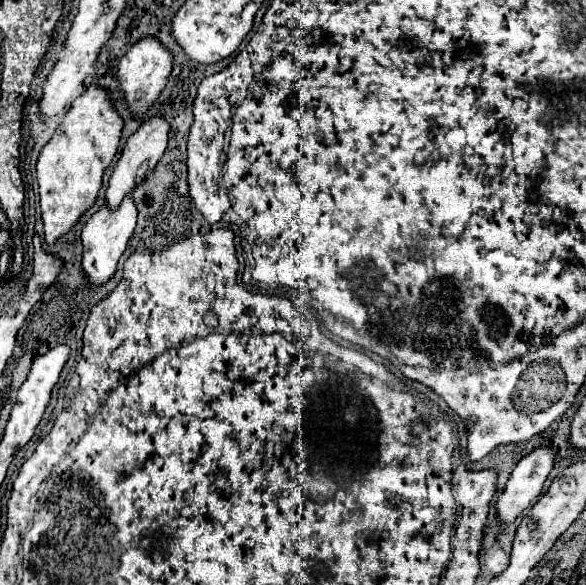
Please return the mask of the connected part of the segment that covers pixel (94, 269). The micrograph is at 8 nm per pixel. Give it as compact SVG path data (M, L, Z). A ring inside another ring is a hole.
M132 195L124 197L124 201L120 203L118 209L110 209L108 205L102 205L86 221L86 225L82 229L82 245L84 245L82 267L84 267L84 271L86 271L92 285L102 285L116 273L116 263L128 247L128 241L134 233L136 221L138 221L138 209L136 209L136 203L134 203Z

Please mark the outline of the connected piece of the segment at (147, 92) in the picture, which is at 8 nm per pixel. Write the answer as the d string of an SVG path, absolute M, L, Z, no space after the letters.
M146 35L128 49L126 57L118 65L116 75L118 75L120 87L126 93L128 105L134 115L142 115L158 99L160 91L164 89L164 85L170 77L170 71L172 71L172 53L168 53L168 49L164 49L164 45L160 41L156 41L156 37Z

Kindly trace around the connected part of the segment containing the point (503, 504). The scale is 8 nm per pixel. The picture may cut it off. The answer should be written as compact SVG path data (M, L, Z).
M540 445L518 461L506 483L506 489L496 501L498 519L504 525L512 523L518 515L522 515L540 495L542 485L554 467L554 459L556 451L552 447Z

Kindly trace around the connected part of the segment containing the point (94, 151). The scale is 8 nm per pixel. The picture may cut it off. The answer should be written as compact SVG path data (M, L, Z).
M92 83L72 103L62 125L58 125L52 139L40 151L36 177L46 243L54 243L58 237L68 233L80 215L96 201L102 175L118 151L122 127L124 119L118 115L108 89Z

